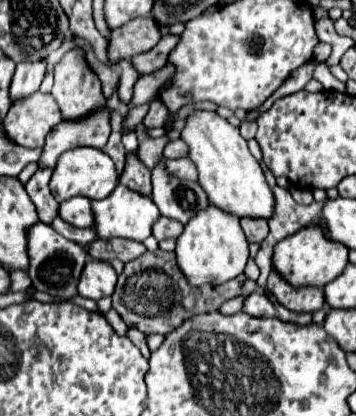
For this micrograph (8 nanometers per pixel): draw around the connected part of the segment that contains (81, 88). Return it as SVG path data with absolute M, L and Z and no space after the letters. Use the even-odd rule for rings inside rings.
M81 47L67 51L55 65L55 85L51 95L57 101L63 119L83 117L105 103L101 81L89 67Z

